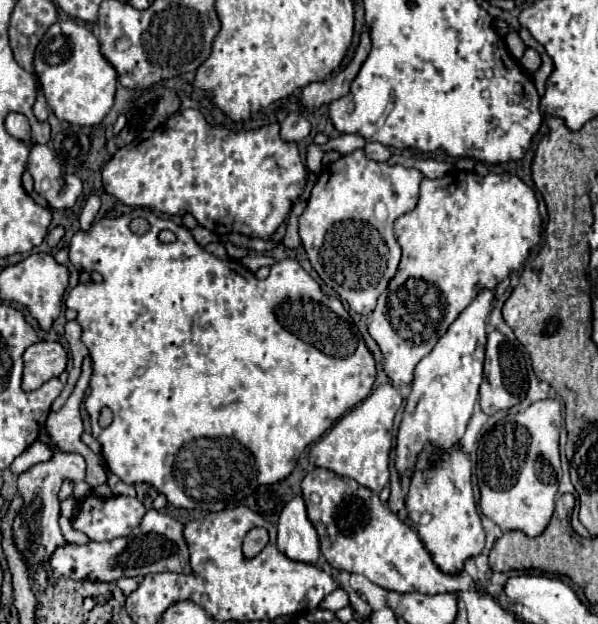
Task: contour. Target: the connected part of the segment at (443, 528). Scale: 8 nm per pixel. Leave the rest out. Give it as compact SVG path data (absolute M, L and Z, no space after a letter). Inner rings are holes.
M426 447L426 451L420 455L416 473L410 483L408 499L406 499L406 511L412 523L416 523L416 531L420 535L420 541L428 549L432 561L436 567L448 575L456 575L462 571L464 561L478 557L484 549L484 529L476 511L474 493L470 485L470 459L464 455L460 447L456 447L446 461L430 463L428 457L434 449ZM422 513L430 513L432 519L428 525L420 525L418 519Z

